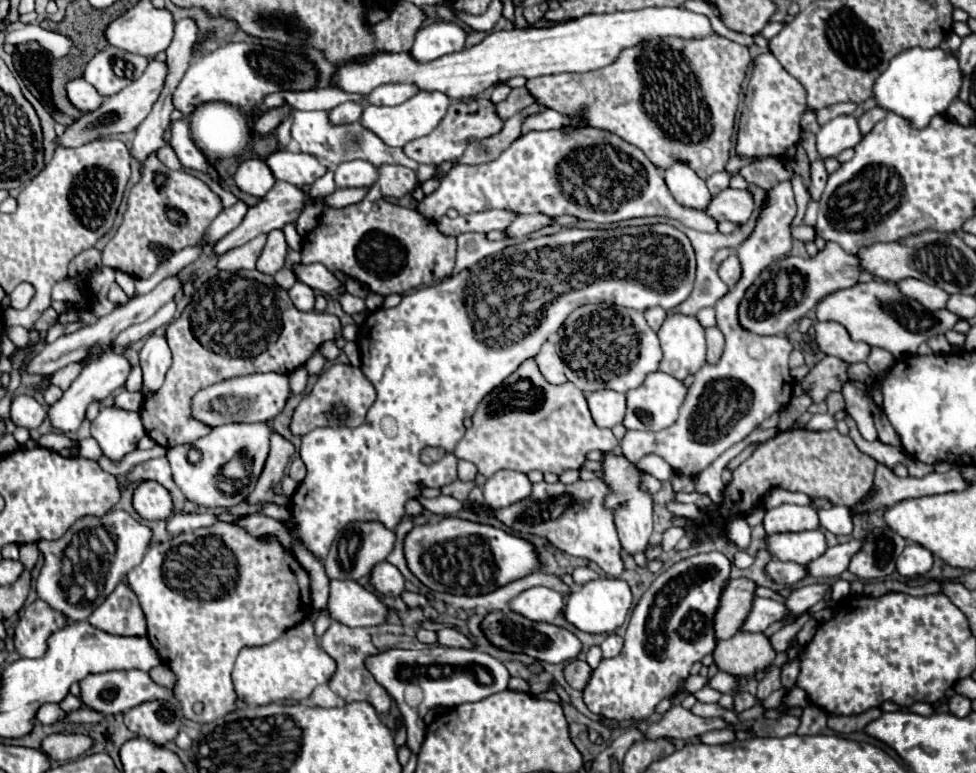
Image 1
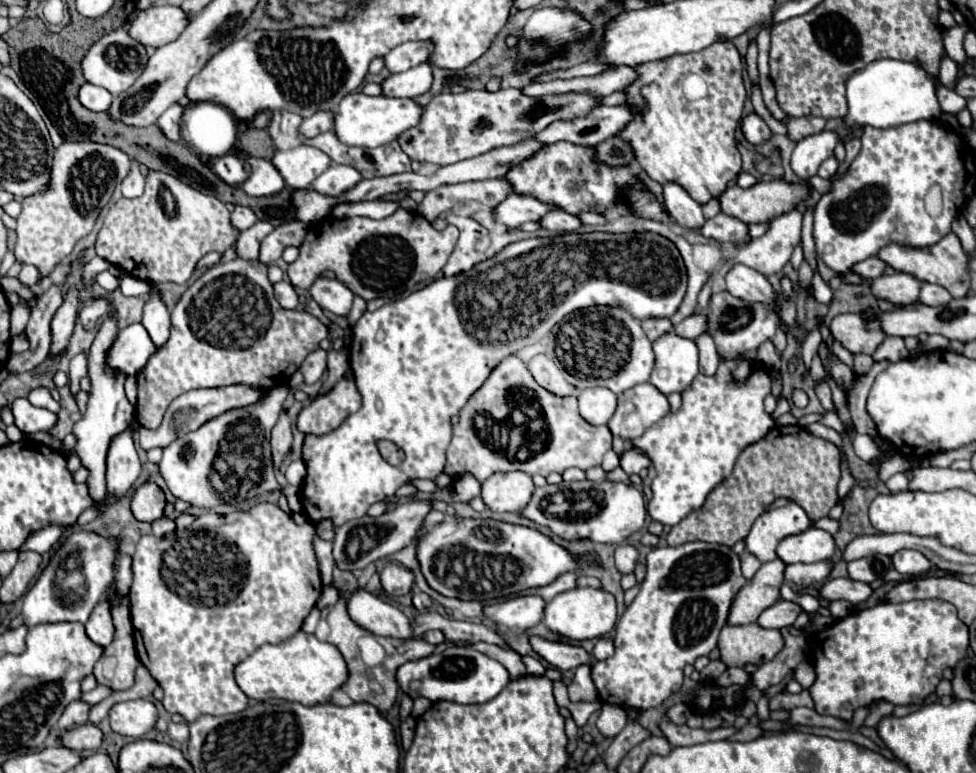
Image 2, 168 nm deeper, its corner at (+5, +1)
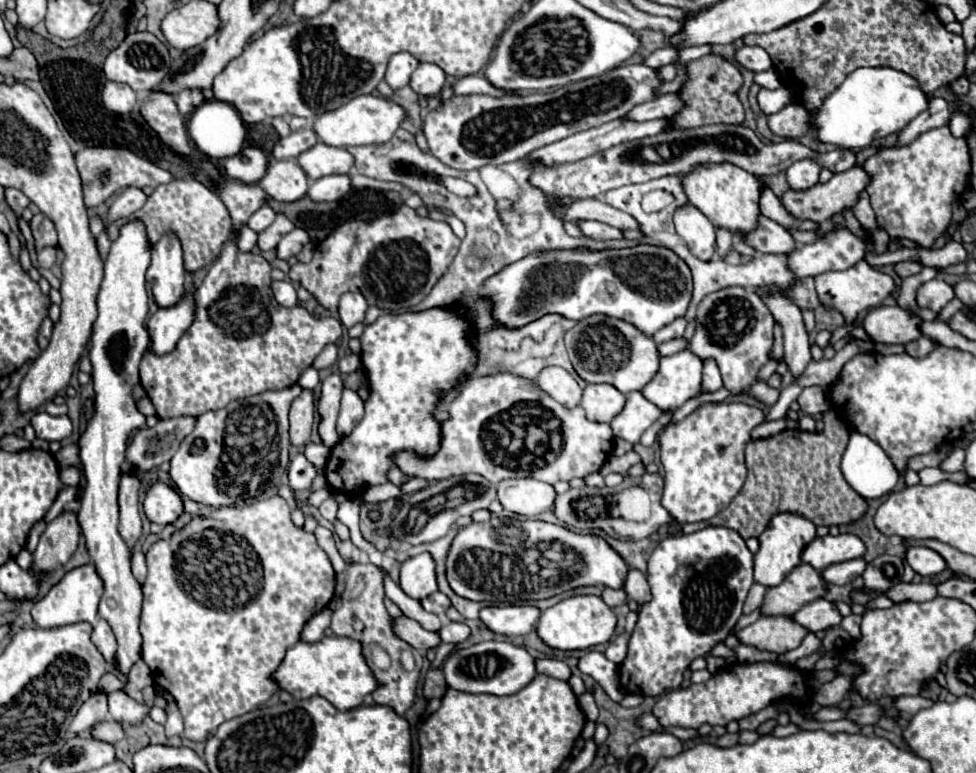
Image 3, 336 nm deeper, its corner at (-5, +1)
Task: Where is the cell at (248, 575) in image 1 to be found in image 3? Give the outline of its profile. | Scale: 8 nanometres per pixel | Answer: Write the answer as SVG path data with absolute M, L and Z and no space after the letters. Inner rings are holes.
M278 495L272 499L256 501L252 505L242 507L242 509L240 507L222 507L218 513L212 513L210 517L194 517L184 527L184 557L180 557L182 553L174 551L174 545L176 543L172 543L172 537L170 539L158 539L146 551L148 577L142 585L144 605L142 605L142 617L140 617L140 633L144 637L142 659L150 667L154 681L160 687L164 687L166 691L170 691L172 697L176 699L176 705L184 717L184 727L186 727L184 737L188 737L192 741L206 741L220 723L254 711L256 707L266 703L274 691L278 691L278 685L270 679L270 675L272 675L272 671L276 671L276 667L284 659L286 649L300 641L300 633L302 633L304 625L308 623L308 619L328 607L330 599L334 597L334 569L330 565L328 555L318 545L314 533L308 533L302 527L296 527L292 523L290 507Z

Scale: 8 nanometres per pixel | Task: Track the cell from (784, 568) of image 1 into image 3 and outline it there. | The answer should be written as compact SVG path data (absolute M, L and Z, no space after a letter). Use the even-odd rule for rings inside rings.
M864 559L834 563L834 567L826 567L826 571L822 571L822 579L826 579L826 583L830 585L846 585L854 581L858 575L862 575L864 567L866 567Z

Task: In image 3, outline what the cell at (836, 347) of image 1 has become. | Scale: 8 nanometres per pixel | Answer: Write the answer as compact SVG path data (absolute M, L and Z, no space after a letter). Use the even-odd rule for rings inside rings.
M876 307L862 319L866 335L874 343L910 343L922 333L918 331L918 317L912 317L900 307Z

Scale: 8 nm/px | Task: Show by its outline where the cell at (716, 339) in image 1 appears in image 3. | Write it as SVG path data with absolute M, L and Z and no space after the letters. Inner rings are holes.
M714 359L704 361L704 371L702 371L702 389L704 391L718 391L722 387L722 375L718 371L718 365Z

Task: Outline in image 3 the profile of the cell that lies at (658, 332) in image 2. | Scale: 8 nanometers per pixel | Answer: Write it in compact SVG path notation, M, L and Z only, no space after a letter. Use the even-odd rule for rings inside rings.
M678 317L676 321L668 323L666 327L662 327L660 331L654 333L654 341L656 343L664 343L664 341L670 341L674 337L682 337L684 335L684 329L686 329L686 319L684 317Z

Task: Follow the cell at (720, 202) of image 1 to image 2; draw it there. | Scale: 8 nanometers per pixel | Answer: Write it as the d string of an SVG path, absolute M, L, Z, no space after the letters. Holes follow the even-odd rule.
M784 179L774 181L762 181L756 183L750 189L742 189L738 185L730 185L728 191L720 199L720 207L726 215L736 215L738 219L744 219L744 223L764 223L774 217L786 215L798 207L800 201L810 199L810 185L808 183L788 183Z

